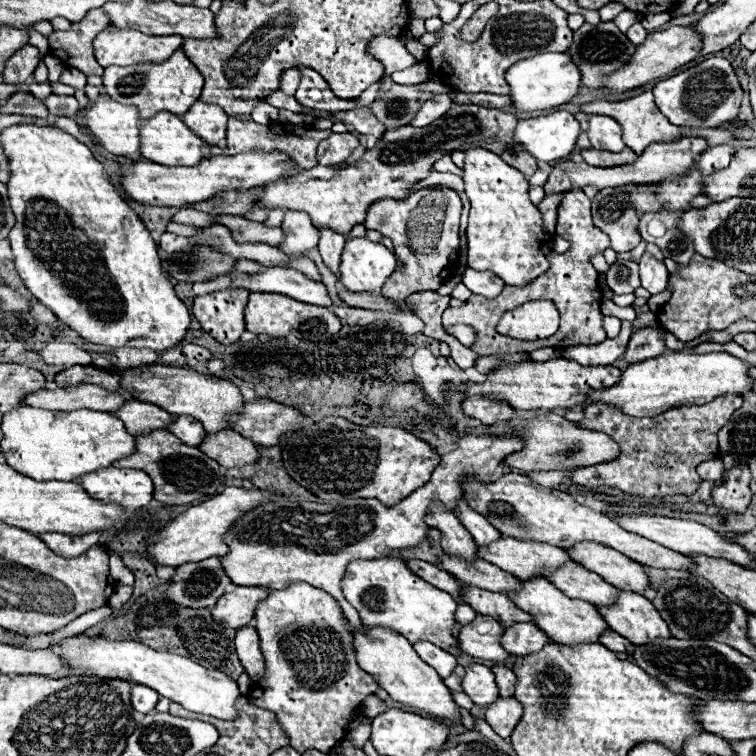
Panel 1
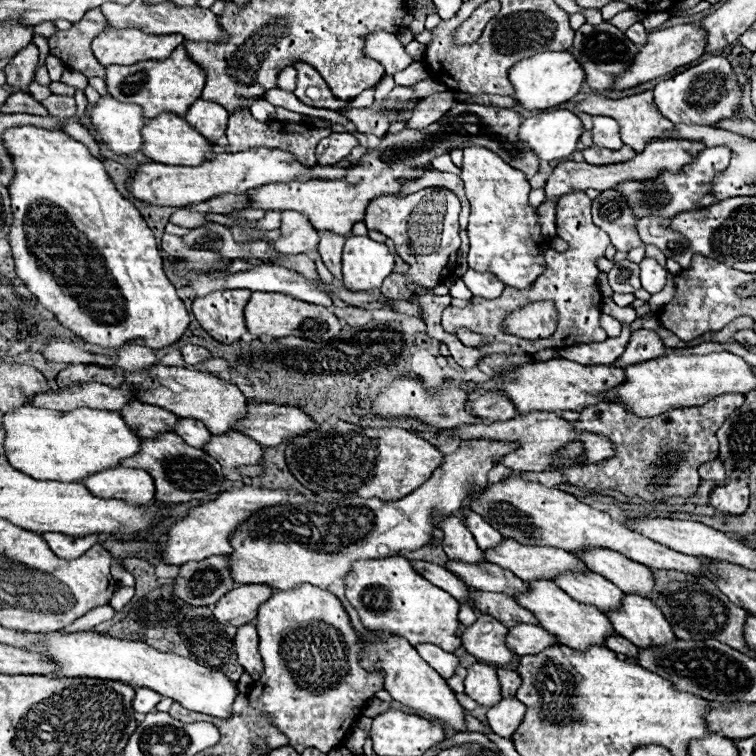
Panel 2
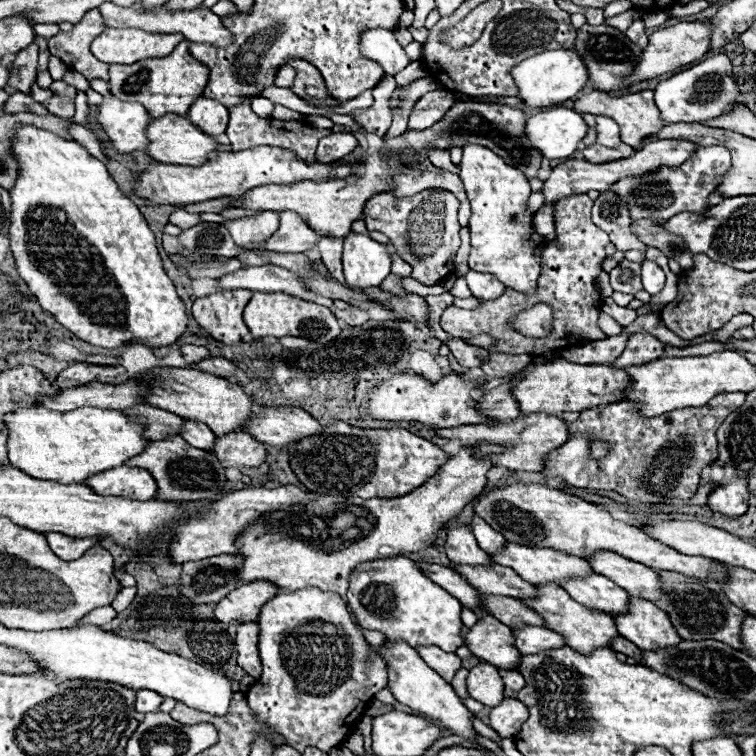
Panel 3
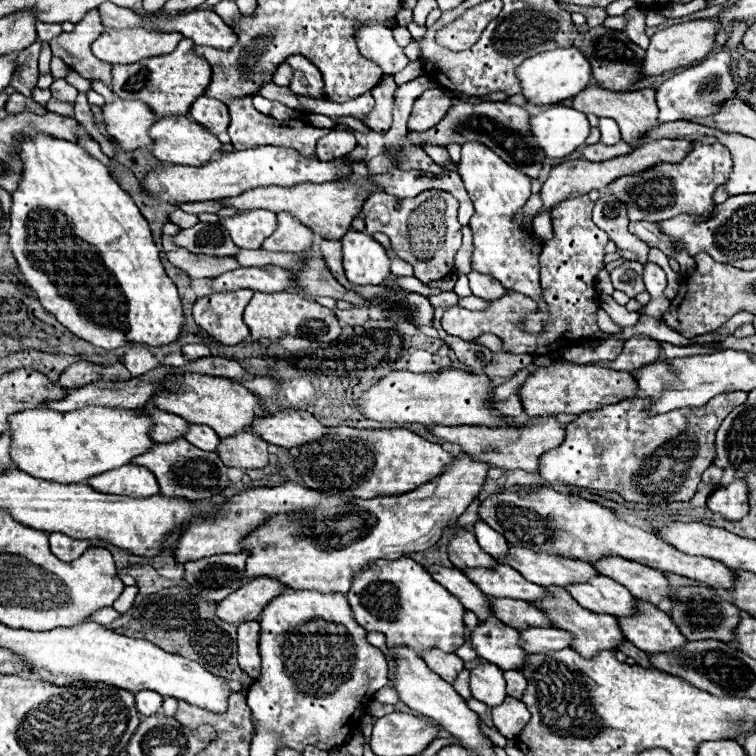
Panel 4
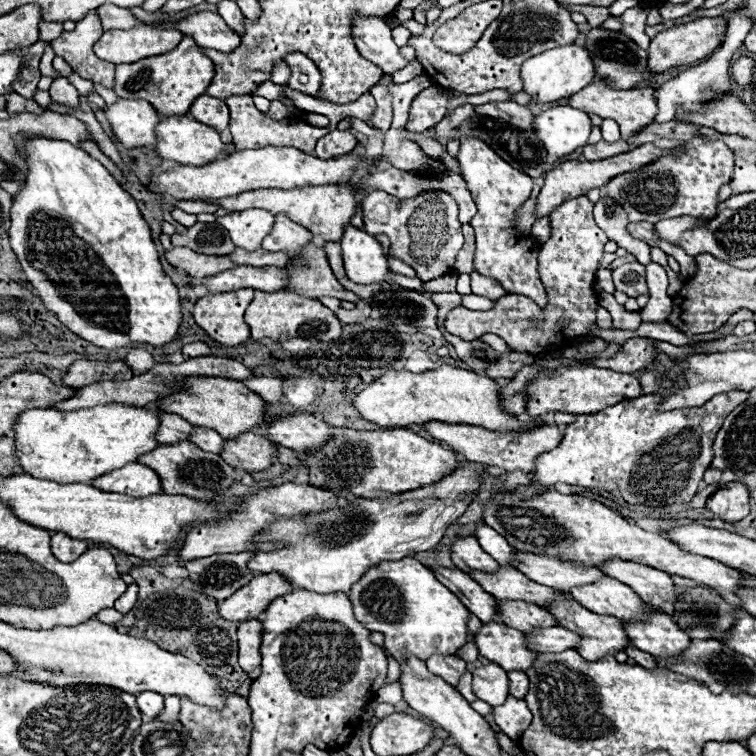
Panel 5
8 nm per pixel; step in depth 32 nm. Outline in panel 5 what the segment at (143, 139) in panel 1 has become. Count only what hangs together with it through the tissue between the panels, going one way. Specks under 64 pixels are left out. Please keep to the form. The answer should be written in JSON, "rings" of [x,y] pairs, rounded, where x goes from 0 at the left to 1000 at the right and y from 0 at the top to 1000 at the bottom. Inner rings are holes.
{"rings":[[[246,151],[246,153],[220,153],[206,167],[206,180],[209,180],[209,190],[206,190],[209,206],[214,206],[217,212],[233,212],[233,214],[246,217],[246,220],[278,217],[278,214],[294,209],[291,204],[296,204],[299,193],[302,193],[299,188],[294,188],[291,177],[283,169],[262,161],[251,151]]]}

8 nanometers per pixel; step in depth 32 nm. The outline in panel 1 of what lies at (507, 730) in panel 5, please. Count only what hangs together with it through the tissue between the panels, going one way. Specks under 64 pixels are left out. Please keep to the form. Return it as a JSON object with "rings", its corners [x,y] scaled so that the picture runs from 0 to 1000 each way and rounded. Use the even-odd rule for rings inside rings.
{"rings":[[[664,923],[646,934],[643,939],[643,955],[651,960],[651,966],[664,974],[667,979],[675,976],[677,966],[683,963],[683,955],[688,955],[693,942],[693,934],[683,929],[680,923]]]}

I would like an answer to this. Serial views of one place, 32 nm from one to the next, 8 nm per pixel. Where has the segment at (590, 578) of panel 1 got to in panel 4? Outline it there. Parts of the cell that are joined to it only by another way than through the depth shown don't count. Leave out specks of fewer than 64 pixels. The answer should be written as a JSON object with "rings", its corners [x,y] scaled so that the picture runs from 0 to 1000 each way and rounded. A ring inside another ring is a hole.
{"rings":[[[804,762],[783,765],[775,772],[757,772],[751,775],[757,791],[791,812],[807,812],[815,817],[836,815],[841,812],[841,788],[836,788],[833,780],[820,775]]]}

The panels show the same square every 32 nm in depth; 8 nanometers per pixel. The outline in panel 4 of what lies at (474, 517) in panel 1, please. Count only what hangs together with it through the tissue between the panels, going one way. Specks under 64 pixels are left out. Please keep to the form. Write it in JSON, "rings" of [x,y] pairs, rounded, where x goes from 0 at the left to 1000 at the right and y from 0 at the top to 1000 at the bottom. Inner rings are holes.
{"rings":[[[632,688],[627,693],[627,706],[632,712],[632,720],[640,730],[646,730],[651,738],[656,741],[667,741],[669,733],[672,733],[672,717],[667,714],[664,706],[656,706],[656,701],[651,701],[643,690]]]}

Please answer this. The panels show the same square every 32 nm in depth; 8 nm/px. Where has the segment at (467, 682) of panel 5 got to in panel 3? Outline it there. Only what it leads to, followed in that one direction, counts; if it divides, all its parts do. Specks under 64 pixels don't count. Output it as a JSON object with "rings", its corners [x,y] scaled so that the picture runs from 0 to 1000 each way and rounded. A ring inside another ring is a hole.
{"rings":[[[611,884],[611,886],[603,892],[603,897],[595,902],[598,910],[606,915],[606,921],[611,921],[611,923],[619,923],[619,921],[622,921],[619,913],[616,913],[616,897],[619,897],[619,886]]]}

